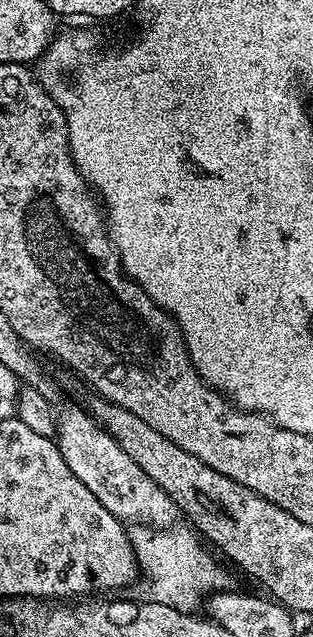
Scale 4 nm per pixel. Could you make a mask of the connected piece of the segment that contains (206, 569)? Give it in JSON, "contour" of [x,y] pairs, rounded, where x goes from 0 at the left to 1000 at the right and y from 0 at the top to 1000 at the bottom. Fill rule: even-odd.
{"contour":[[[441,826],[422,835],[425,860],[438,870],[447,895],[476,907],[473,939],[492,947],[518,947],[575,959],[607,962],[645,951],[642,928],[677,929],[722,920],[719,903],[681,885],[681,878],[629,854],[633,841],[546,840],[534,830]],[[629,845],[629,846],[626,846]]]}

